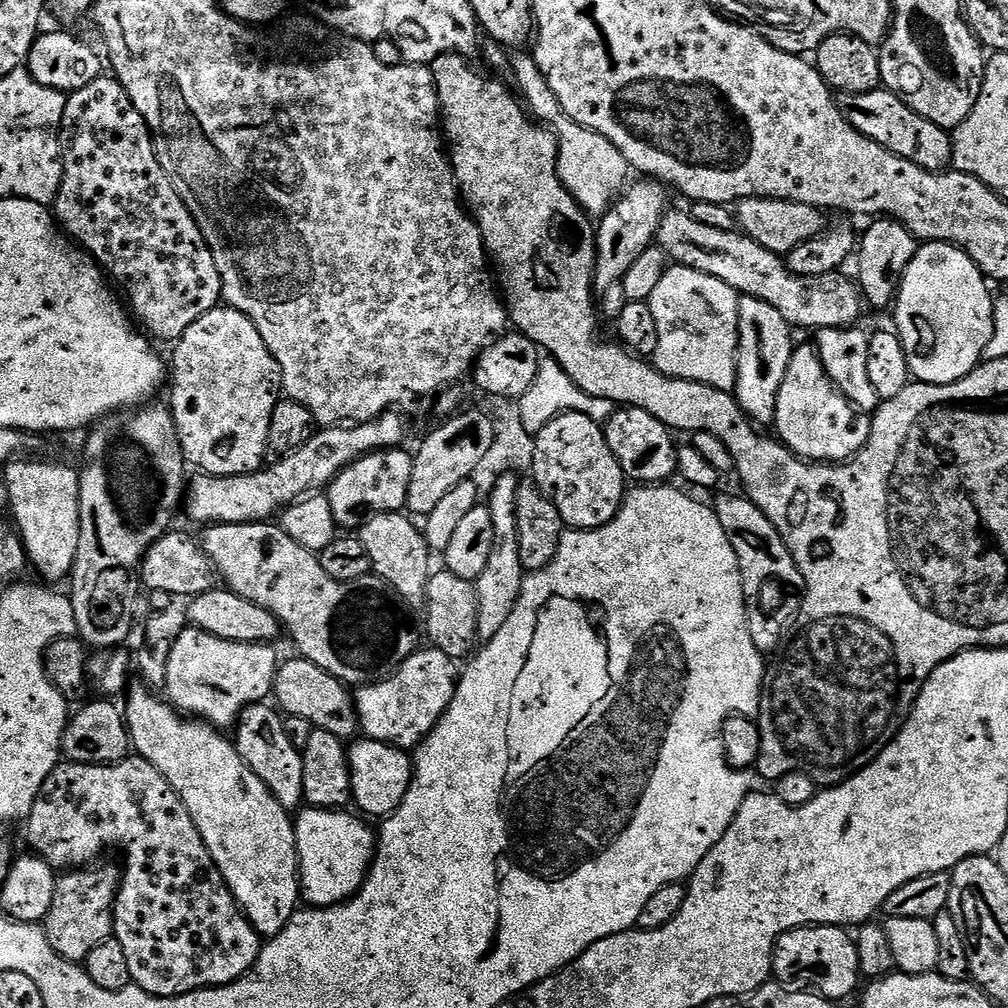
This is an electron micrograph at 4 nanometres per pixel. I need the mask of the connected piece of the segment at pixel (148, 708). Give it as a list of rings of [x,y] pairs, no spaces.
[[[139,687],[133,690],[132,697],[128,700],[128,708],[126,707],[128,738],[135,755],[141,756],[146,762],[153,764],[166,778],[166,782],[170,782],[170,786],[176,791],[178,798],[186,806],[186,810],[190,814],[190,818],[194,822],[198,834],[202,834],[202,842],[206,846],[206,850],[210,850],[210,858],[214,858],[214,862],[218,866],[218,870],[222,874],[222,878],[226,882],[230,894],[234,894],[236,904],[244,912],[245,918],[252,923],[257,934],[261,938],[277,936],[292,921],[292,915],[298,911],[298,905],[302,900],[300,890],[300,859],[296,857],[296,829],[289,809],[283,808],[278,802],[278,798],[274,798],[274,794],[270,794],[270,790],[262,782],[262,778],[258,778],[258,774],[254,774],[254,770],[250,770],[248,763],[238,754],[235,743],[229,737],[227,740],[224,737],[227,735],[221,729],[214,728],[211,724],[199,718],[189,718],[187,715],[177,712],[171,703],[165,702],[163,699],[160,701],[156,697],[159,695],[153,694],[147,687]]]

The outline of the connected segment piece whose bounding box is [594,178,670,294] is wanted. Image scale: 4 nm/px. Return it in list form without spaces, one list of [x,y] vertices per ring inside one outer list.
[[[640,178],[637,184],[629,183],[623,189],[622,195],[613,203],[612,207],[599,217],[596,229],[596,283],[594,285],[597,293],[603,294],[606,290],[610,290],[616,284],[621,283],[626,274],[626,270],[630,270],[630,266],[634,266],[634,262],[638,262],[638,258],[642,258],[642,254],[656,244],[656,236],[660,232],[660,224],[664,220],[664,213],[669,211],[668,204],[669,189],[661,184],[655,178]]]

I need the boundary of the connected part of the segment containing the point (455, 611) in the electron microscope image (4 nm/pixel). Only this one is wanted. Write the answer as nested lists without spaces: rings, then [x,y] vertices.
[[[447,570],[433,571],[428,578],[422,611],[428,627],[426,640],[431,647],[442,650],[442,654],[457,662],[473,655],[478,644],[478,594],[473,581],[458,578],[458,574],[450,574]]]

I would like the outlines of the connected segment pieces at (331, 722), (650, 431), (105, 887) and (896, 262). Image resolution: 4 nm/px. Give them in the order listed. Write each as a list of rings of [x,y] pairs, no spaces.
[[[303,658],[295,659],[288,660],[285,664],[283,661],[276,670],[272,691],[279,711],[284,716],[306,718],[306,722],[310,722],[313,729],[326,730],[345,742],[357,739],[360,719],[356,713],[356,702],[349,685],[334,678],[334,674],[322,670],[322,666],[314,666],[314,662]]]
[[[621,407],[619,410],[613,411],[612,417],[603,425],[603,430],[614,458],[618,458],[618,466],[622,466],[624,475],[629,481],[636,480],[632,482],[640,486],[660,486],[676,476],[677,441],[672,441],[674,439],[672,429],[667,428],[662,422],[658,422],[658,418],[654,418],[654,414],[646,414],[646,410],[637,408]]]
[[[93,862],[57,875],[54,903],[42,921],[42,927],[50,946],[63,960],[83,962],[94,946],[113,939],[112,909],[120,890],[122,868],[119,863],[104,863]]]
[[[876,218],[865,230],[864,236],[858,240],[858,255],[855,257],[856,272],[855,279],[862,293],[862,300],[865,305],[872,308],[891,309],[896,302],[896,294],[900,291],[900,283],[906,274],[906,266],[914,258],[918,241],[915,236],[906,230],[898,221],[891,218]]]

